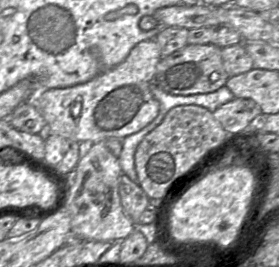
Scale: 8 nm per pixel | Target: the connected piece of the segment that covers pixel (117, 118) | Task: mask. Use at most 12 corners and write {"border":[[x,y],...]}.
{"border":[[155,40],[87,83],[32,100],[46,132],[80,143],[150,124]]}

